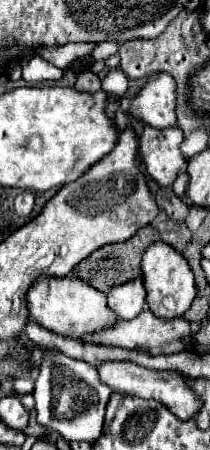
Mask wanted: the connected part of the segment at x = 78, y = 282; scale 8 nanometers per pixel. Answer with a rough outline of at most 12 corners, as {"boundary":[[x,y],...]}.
{"boundary":[[72,273],[40,275],[32,321],[80,339],[116,323],[106,295]]}

